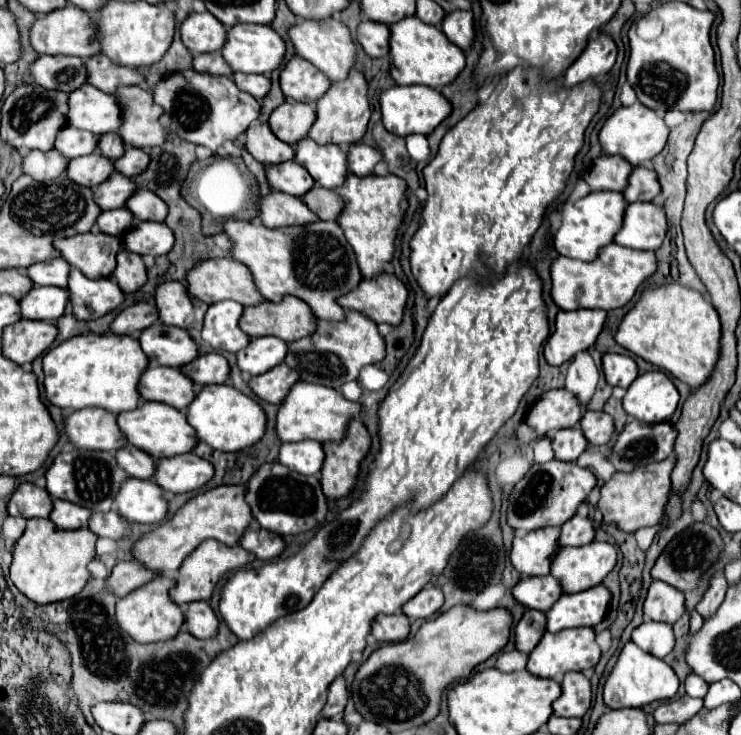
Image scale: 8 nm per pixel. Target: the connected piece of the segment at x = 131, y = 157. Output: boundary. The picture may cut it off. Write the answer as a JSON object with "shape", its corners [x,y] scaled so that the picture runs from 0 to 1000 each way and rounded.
{"shape":[[[170,200],[170,208],[154,219],[154,227],[159,235],[165,235],[170,241],[189,238],[189,233],[194,233],[194,227],[200,227],[200,208],[186,200]]]}

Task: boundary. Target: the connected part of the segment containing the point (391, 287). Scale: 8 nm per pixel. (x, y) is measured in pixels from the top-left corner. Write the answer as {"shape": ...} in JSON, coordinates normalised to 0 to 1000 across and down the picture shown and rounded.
{"shape":[[[513,371],[502,380],[489,380],[478,396],[456,407],[456,415],[462,420],[480,420],[505,439],[537,442],[545,429],[548,404],[551,396],[537,377]]]}

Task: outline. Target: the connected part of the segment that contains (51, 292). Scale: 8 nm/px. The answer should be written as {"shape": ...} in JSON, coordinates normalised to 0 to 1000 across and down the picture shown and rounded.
{"shape":[[[46,388],[27,410],[27,426],[32,434],[57,434],[76,437],[86,429],[86,418],[92,412],[92,396],[81,390],[51,390]]]}

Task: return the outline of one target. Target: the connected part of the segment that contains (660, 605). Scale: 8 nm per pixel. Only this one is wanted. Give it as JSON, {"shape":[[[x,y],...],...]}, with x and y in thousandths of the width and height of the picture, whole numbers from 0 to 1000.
{"shape":[[[880,790],[869,818],[869,837],[880,845],[912,848],[923,837],[923,807],[896,790]]]}

